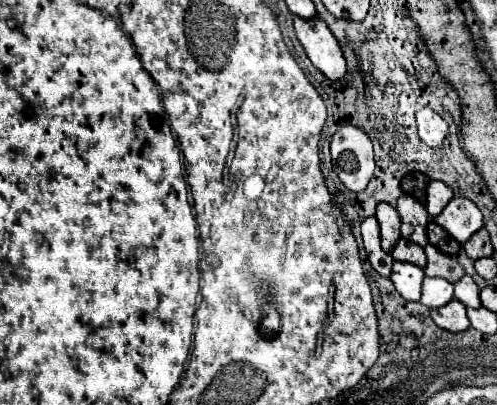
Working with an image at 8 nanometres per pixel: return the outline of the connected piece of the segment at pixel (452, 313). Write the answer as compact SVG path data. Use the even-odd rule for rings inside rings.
M457 299L449 301L447 305L439 307L439 309L431 309L431 319L445 331L451 333L461 333L465 329L469 329L469 319L465 315L465 305Z

